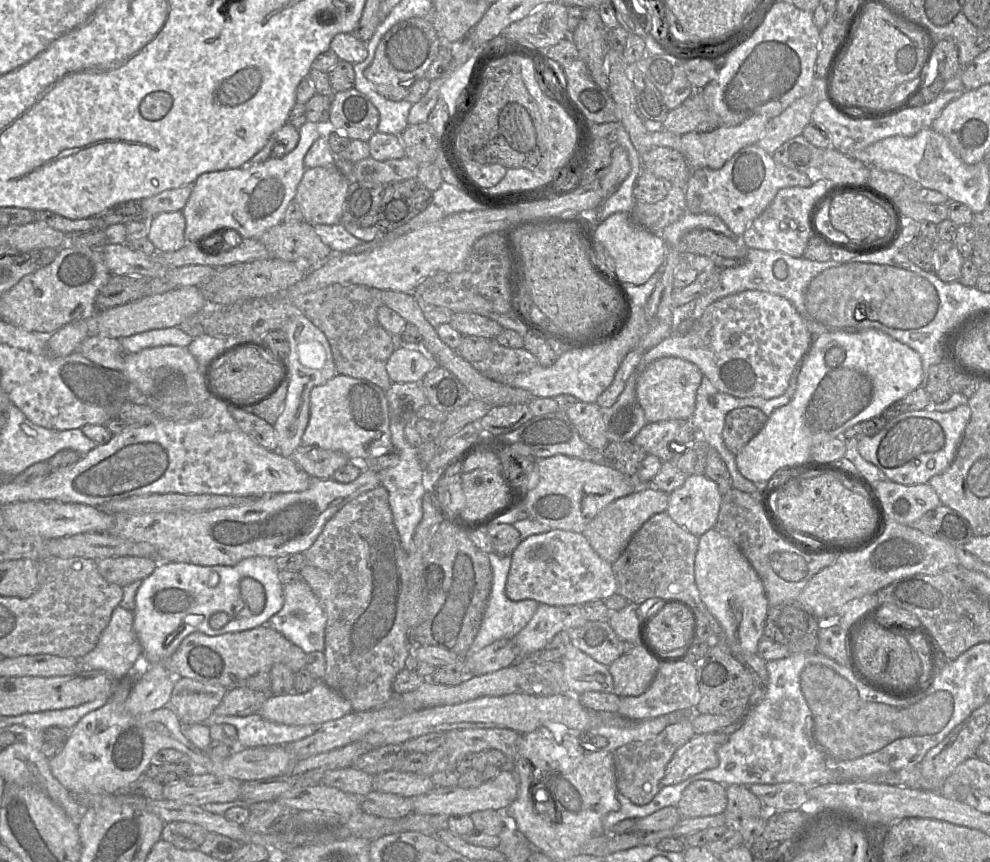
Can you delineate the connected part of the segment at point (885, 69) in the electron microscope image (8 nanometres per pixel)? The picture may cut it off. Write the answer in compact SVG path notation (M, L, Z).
M872 5L872 6L868 7L854 34L851 45L849 46L845 55L841 58L841 60L839 61L839 63L836 66L833 81L832 81L832 94L833 94L834 98L837 101L839 101L840 103L846 104L851 107L861 107L861 108L866 108L866 109L874 110L874 111L885 111L885 110L893 107L895 104L890 105L890 97L892 96L893 92L900 84L902 84L904 82L908 82L917 76L920 76L923 66L926 66L926 59L927 59L927 56L928 56L928 53L930 50L930 46L931 46L930 37L924 31L919 30L916 27L911 26L911 25L893 17L892 15L890 15L888 12L886 12L884 9L882 9L878 5Z

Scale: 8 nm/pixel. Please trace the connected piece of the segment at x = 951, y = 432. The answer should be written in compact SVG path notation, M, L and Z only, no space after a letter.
M960 405L947 412L922 409L900 413L890 418L875 436L859 438L857 449L866 461L879 468L893 482L903 485L928 483L931 477L942 473L953 461L970 415L968 405Z

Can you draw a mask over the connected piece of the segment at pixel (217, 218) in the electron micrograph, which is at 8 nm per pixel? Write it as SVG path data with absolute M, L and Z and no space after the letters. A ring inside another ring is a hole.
M308 120L298 132L297 146L283 157L271 157L261 163L247 162L240 168L201 174L181 211L186 220L185 244L199 246L199 243L207 243L213 247L217 241L224 239L227 229L236 231L241 238L258 239L269 228L280 224L306 170L304 157L320 137L317 124Z

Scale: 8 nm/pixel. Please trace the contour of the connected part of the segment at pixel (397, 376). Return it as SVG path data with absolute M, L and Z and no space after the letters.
M398 347L388 359L386 370L392 383L420 383L433 366L433 360L423 349Z

